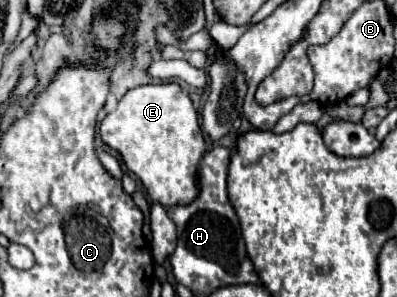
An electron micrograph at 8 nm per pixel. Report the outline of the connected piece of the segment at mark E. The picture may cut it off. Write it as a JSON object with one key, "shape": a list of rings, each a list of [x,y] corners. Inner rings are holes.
{"shape":[[[160,83],[160,85],[140,85],[140,87],[130,89],[120,99],[118,107],[102,119],[100,137],[110,149],[120,153],[128,171],[134,173],[142,181],[142,185],[152,201],[156,201],[164,207],[174,207],[174,205],[188,205],[196,199],[196,195],[198,195],[196,171],[198,171],[198,163],[206,151],[206,143],[204,143],[204,137],[202,137],[202,131],[198,125],[196,109],[192,107],[190,97],[182,93],[180,85]]]}

